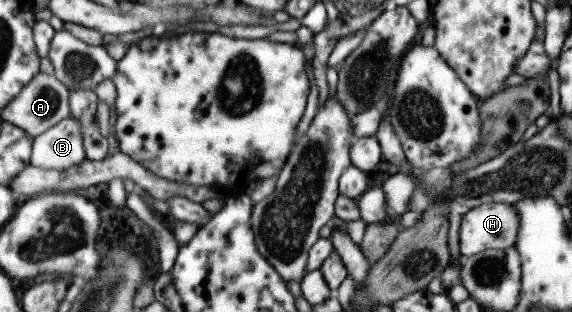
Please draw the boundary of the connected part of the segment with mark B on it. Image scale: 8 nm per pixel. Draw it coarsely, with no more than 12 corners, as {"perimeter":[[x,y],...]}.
{"perimeter":[[67,117],[33,141],[31,165],[65,171],[85,155],[83,123]]}

